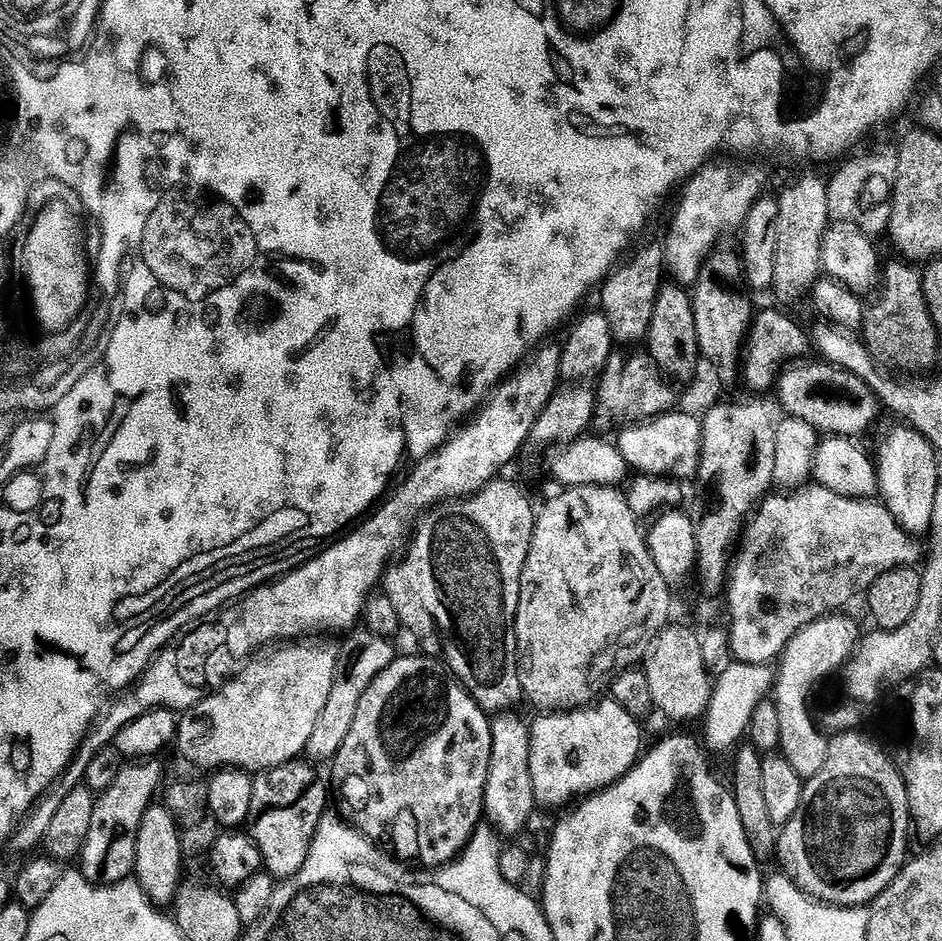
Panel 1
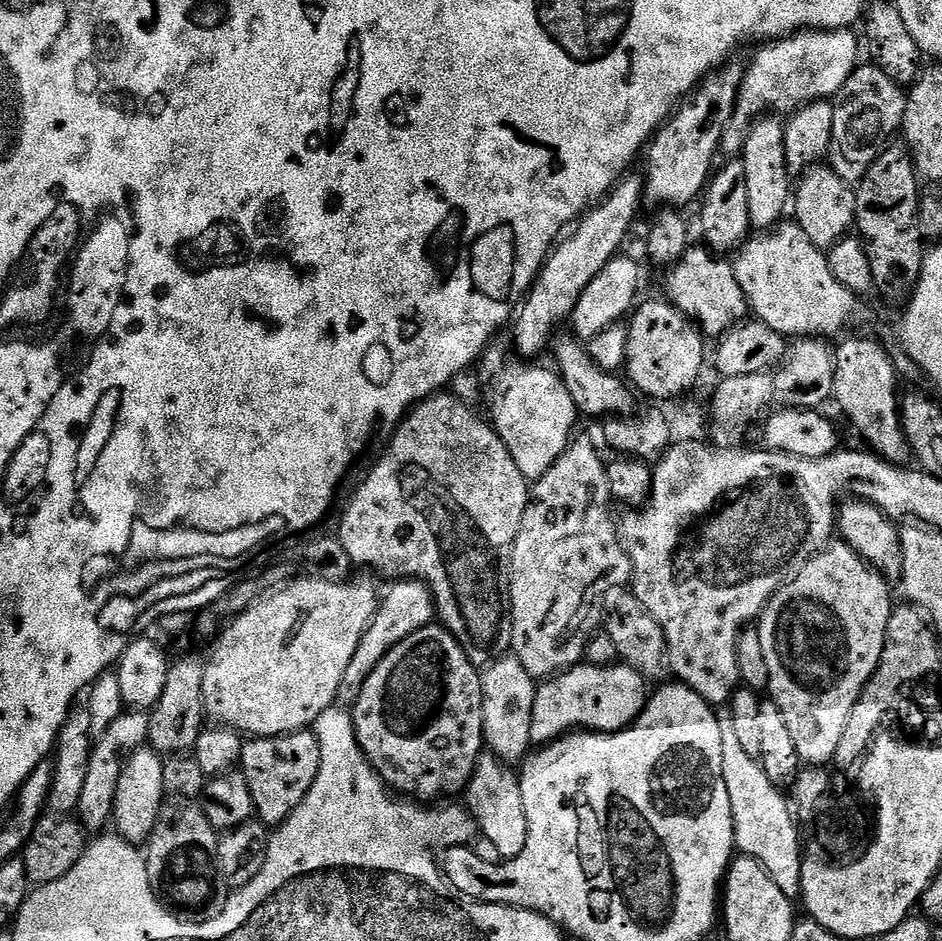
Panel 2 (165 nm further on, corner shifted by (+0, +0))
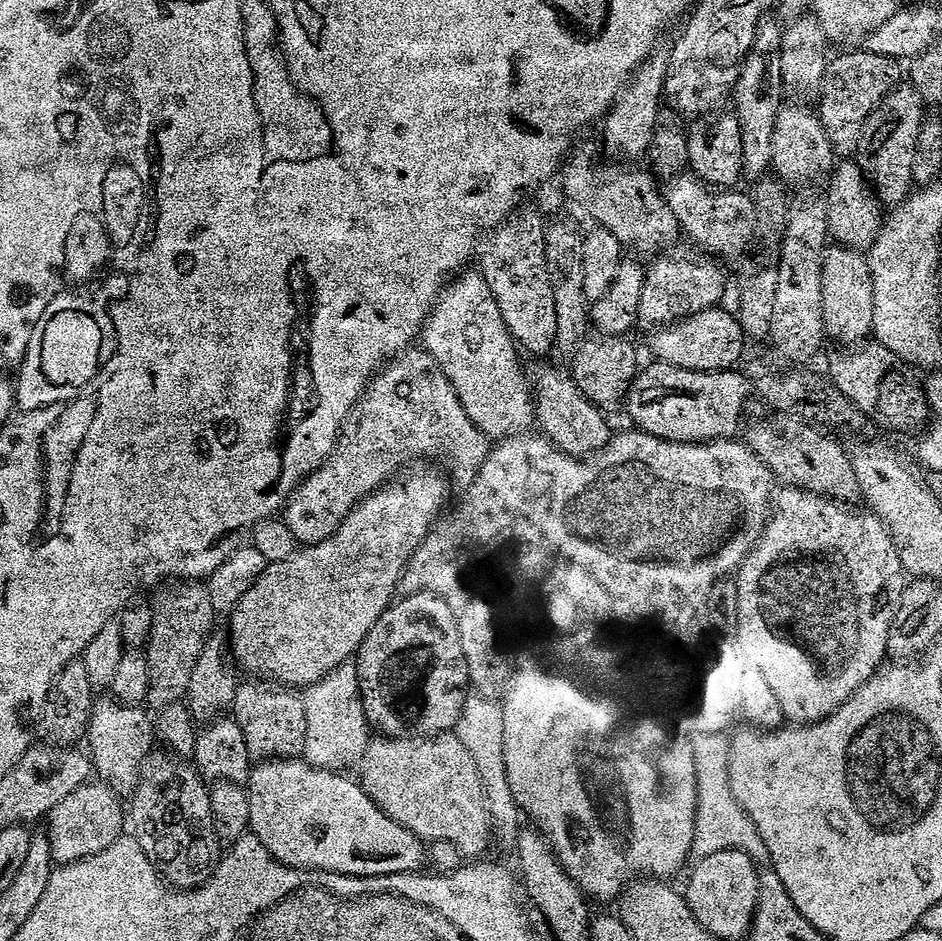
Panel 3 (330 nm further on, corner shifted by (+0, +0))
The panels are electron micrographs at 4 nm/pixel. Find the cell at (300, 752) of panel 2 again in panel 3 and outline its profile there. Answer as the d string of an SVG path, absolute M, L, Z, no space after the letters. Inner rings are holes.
M263 678L243 681L236 695L234 718L246 734L246 746L253 761L286 760L296 758L307 746L307 706L305 693L284 682Z

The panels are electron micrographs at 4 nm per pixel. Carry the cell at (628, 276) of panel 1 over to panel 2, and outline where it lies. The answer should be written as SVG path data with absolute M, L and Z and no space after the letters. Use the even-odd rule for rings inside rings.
M725 63L711 71L660 125L646 148L648 176L644 180L644 197L655 206L683 209L683 204L695 205L701 199L714 168L712 158L720 149L723 131L736 112L736 95L744 81L745 65Z

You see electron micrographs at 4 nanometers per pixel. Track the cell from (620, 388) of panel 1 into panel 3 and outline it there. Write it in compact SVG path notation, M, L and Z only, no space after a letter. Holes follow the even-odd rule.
M696 246L665 251L657 255L652 266L647 269L647 276L642 286L641 305L638 306L639 323L667 326L675 324L681 318L702 314L717 307L728 288L728 276L719 259Z

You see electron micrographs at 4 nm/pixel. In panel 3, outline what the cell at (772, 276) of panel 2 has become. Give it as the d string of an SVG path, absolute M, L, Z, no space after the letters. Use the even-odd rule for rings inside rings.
M691 174L677 176L671 181L672 184L666 188L666 199L670 210L674 210L674 218L678 218L680 227L685 237L689 236L689 241L695 242L703 251L716 258L725 258L736 260L748 248L748 232L756 228L756 218L758 219L758 209L754 203L753 197L748 196L741 190L717 190Z

